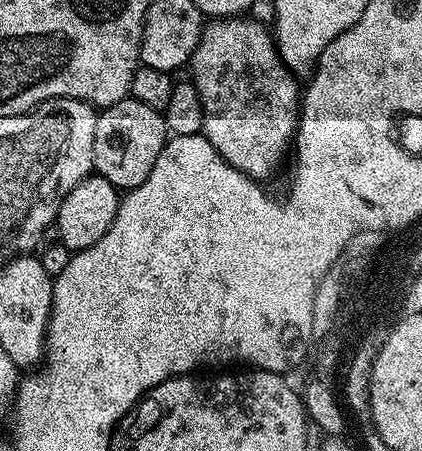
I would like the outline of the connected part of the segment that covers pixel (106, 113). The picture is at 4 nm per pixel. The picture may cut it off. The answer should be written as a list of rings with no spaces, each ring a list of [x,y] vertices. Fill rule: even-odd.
[[[128,96],[117,104],[100,109],[98,116],[93,136],[94,173],[100,174],[123,192],[140,186],[145,176],[153,172],[153,164],[157,164],[157,156],[161,156],[161,148],[169,137],[162,113]]]

